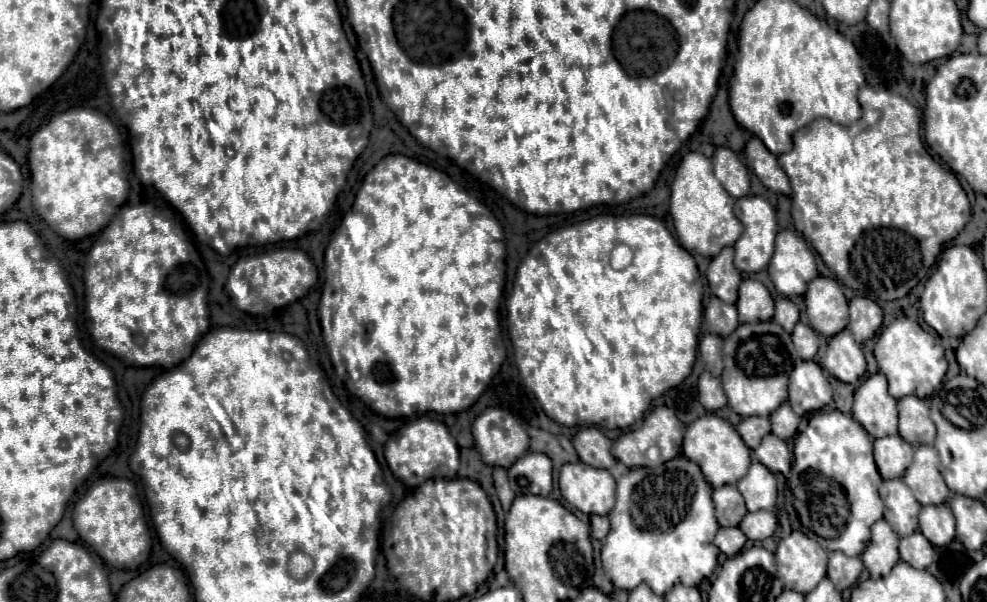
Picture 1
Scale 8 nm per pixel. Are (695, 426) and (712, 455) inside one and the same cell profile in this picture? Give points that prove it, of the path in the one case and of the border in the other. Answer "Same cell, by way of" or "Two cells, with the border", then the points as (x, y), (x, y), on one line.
Same cell, by way of (702, 442)

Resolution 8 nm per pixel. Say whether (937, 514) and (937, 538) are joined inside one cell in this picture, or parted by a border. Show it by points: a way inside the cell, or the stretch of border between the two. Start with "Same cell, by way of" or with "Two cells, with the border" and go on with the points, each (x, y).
Same cell, by way of (937, 531)

